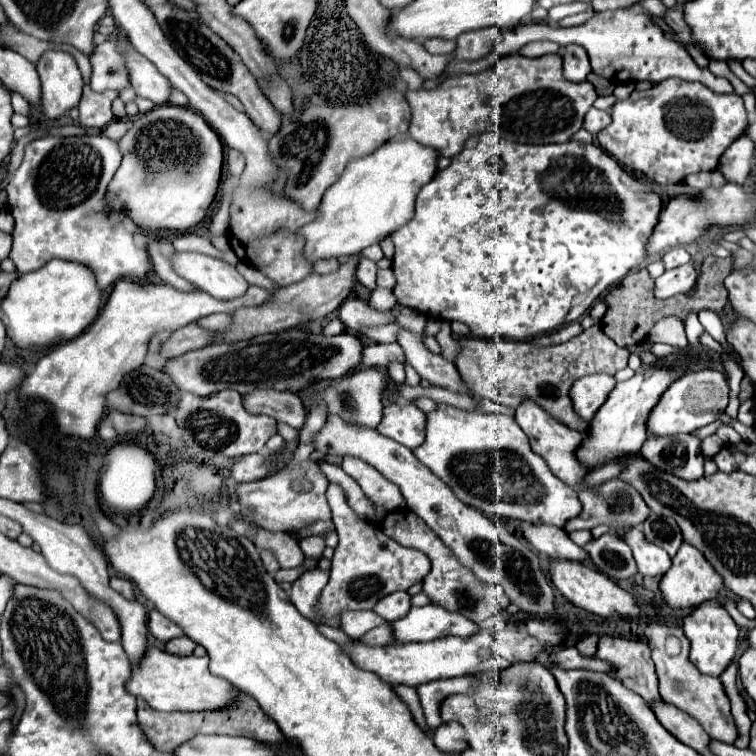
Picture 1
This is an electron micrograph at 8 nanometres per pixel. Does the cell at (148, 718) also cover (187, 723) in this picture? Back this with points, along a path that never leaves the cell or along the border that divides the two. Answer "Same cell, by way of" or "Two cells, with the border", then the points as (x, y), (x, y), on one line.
Same cell, by way of (167, 718)

